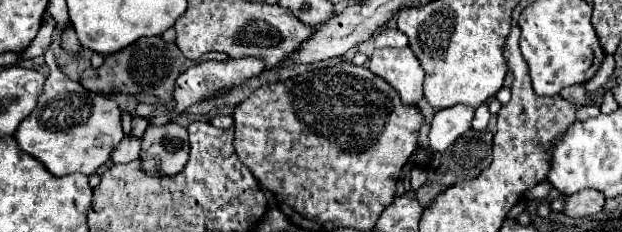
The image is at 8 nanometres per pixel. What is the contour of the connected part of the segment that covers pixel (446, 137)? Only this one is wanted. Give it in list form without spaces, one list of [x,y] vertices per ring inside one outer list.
[[[455,105],[441,109],[431,123],[431,149],[445,151],[457,137],[461,137],[465,131],[471,129],[471,119],[473,119],[475,109],[467,105]]]

